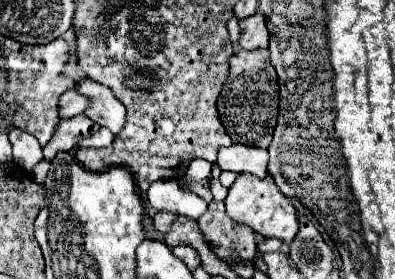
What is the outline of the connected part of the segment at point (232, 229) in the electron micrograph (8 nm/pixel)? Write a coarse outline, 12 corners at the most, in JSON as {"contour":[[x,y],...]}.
{"contour":[[208,203],[200,231],[226,263],[256,257],[256,233]]}

